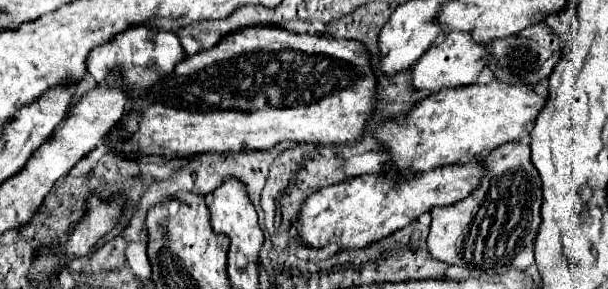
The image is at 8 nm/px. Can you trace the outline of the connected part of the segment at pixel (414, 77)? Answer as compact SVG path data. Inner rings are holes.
M449 33L411 67L411 87L419 93L435 93L441 87L473 85L485 65L487 51L483 43L475 43L467 33Z

